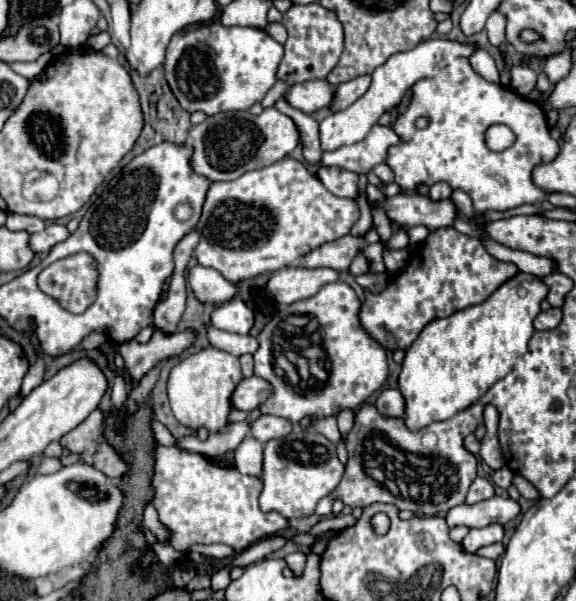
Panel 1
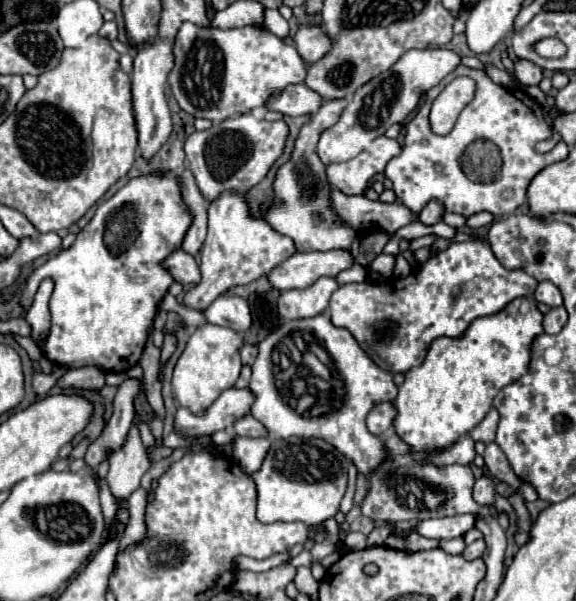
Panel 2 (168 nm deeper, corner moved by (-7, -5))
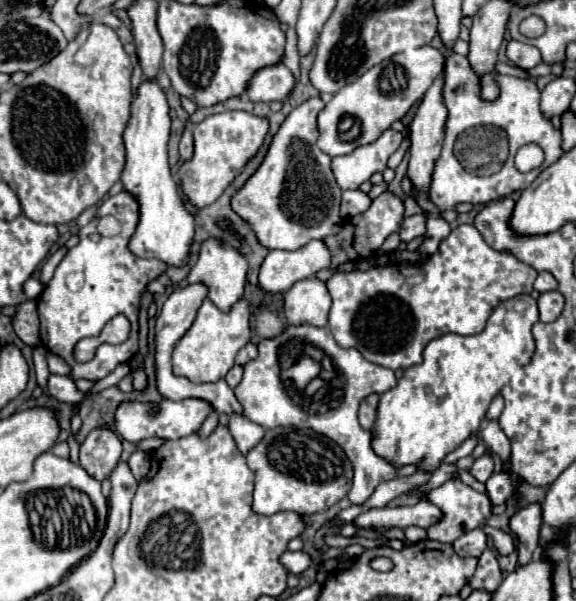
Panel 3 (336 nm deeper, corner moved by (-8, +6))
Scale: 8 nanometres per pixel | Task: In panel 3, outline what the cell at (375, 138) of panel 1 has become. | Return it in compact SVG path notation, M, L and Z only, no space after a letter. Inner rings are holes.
M396 130L384 132L376 142L356 148L348 156L332 158L332 172L342 190L356 190L362 182L370 180L372 174L384 172L388 158L400 148L404 136Z

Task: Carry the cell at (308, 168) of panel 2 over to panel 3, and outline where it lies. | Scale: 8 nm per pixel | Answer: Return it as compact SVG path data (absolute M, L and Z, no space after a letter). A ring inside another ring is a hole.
M318 96L294 108L274 134L258 170L230 198L232 210L268 250L296 250L310 240L322 240L340 230L342 220L338 210L342 190L332 176L330 156L324 156L316 146L316 116L322 108L324 102Z

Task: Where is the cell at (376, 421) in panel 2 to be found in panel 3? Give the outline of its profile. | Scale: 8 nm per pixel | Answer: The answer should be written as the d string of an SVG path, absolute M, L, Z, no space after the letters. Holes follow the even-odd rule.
M370 394L368 398L362 400L360 404L360 410L358 410L358 420L360 420L360 426L364 430L372 430L372 424L374 424L374 418L376 418L376 404L378 404L380 396L378 394Z

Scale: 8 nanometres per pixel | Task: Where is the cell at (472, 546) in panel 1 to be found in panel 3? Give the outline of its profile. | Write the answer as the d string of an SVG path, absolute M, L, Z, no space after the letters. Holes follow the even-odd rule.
M474 528L474 530L466 532L464 536L460 536L458 540L454 540L452 548L458 556L478 558L486 550L486 534L482 532L482 528Z

